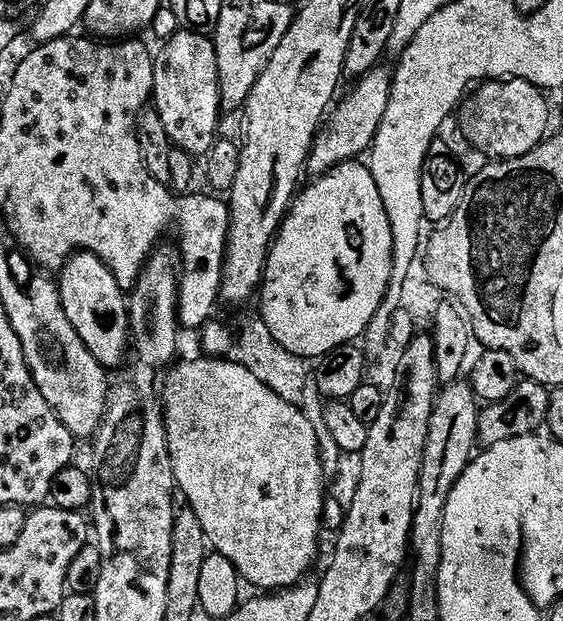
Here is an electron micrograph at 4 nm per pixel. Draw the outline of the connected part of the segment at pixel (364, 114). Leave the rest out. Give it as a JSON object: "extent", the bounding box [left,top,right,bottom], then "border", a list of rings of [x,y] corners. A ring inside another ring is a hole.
{"extent":[306,68,392,176],"border":[[[376,68],[366,74],[358,82],[360,84],[355,92],[348,95],[342,103],[337,103],[338,111],[329,115],[328,121],[319,129],[310,148],[310,157],[306,159],[306,170],[309,173],[314,173],[314,176],[326,175],[344,162],[361,159],[361,154],[365,155],[373,147],[378,130],[382,127],[382,118],[386,114],[392,91],[391,71],[382,69]]]}

